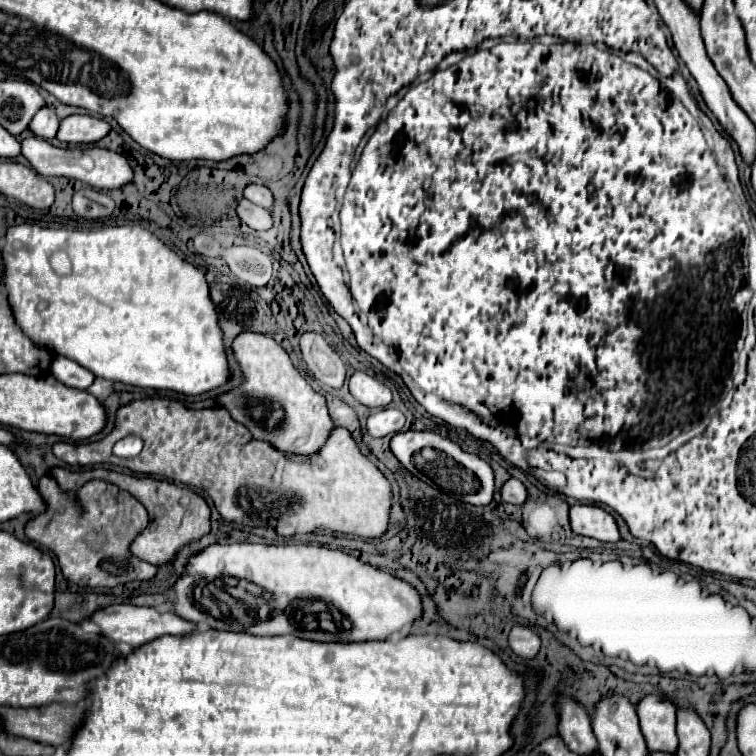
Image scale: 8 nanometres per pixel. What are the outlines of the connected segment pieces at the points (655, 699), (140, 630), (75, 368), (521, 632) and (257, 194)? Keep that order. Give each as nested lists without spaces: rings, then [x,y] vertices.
[[[651,694],[637,704],[637,714],[649,750],[667,750],[669,754],[675,754],[675,748],[679,746],[675,734],[677,706],[673,712],[673,704],[667,698]]]
[[[113,604],[105,610],[99,610],[93,614],[93,622],[101,626],[101,632],[109,636],[113,642],[125,642],[131,648],[139,648],[157,636],[161,638],[163,634],[191,634],[197,630],[197,626],[185,618],[181,618],[175,612],[159,612],[157,608],[145,608],[145,606],[131,606],[131,604]]]
[[[57,356],[51,364],[51,374],[61,380],[63,384],[67,386],[73,386],[73,388],[79,388],[79,390],[87,390],[93,380],[95,380],[95,374],[89,372],[87,368],[79,366],[77,362],[65,358],[65,356]]]
[[[515,624],[511,628],[511,634],[509,634],[509,644],[511,644],[515,654],[519,654],[523,658],[533,658],[539,652],[541,638],[529,626]]]
[[[251,184],[251,186],[245,188],[243,194],[253,204],[257,204],[257,206],[261,206],[261,208],[265,208],[265,210],[271,212],[271,208],[273,208],[273,194],[271,194],[271,190],[267,186],[255,186],[255,184]]]

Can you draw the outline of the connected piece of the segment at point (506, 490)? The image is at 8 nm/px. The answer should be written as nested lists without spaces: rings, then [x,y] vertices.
[[[511,478],[511,480],[507,480],[505,482],[505,486],[501,488],[501,496],[503,496],[503,500],[505,502],[509,502],[509,504],[525,504],[525,500],[527,500],[527,488],[525,488],[525,484],[521,482],[521,480],[517,480],[517,478]]]

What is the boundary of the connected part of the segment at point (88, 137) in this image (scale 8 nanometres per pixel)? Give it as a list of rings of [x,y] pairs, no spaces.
[[[75,114],[61,122],[57,140],[65,144],[93,144],[105,138],[109,132],[111,132],[111,126],[103,118]]]

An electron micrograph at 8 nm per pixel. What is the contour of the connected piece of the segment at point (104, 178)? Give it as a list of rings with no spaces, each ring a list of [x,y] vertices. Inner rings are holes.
[[[31,136],[31,138],[25,138],[21,142],[23,146],[23,156],[31,162],[31,166],[45,178],[51,178],[51,176],[67,176],[67,178],[73,178],[73,180],[81,180],[97,190],[117,190],[117,188],[123,188],[127,186],[129,182],[133,182],[133,168],[131,164],[127,162],[127,158],[119,152],[113,152],[113,150],[103,150],[103,148],[87,148],[87,150],[63,150],[63,148],[55,148],[51,146],[47,140],[43,138],[37,138],[37,136]]]

